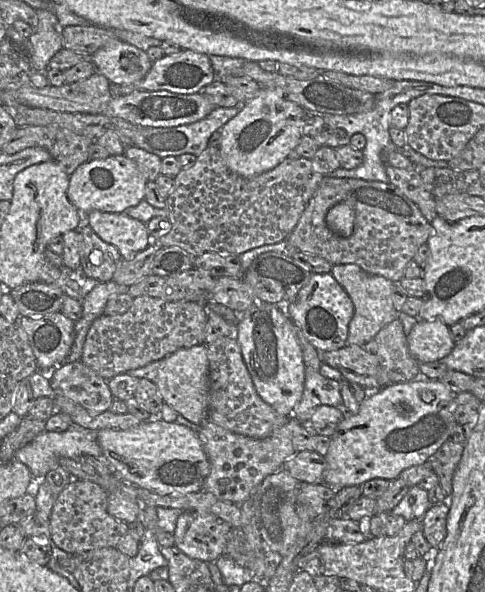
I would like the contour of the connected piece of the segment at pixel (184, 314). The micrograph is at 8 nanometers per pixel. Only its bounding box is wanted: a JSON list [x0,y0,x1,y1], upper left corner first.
[80,297,207,380]

